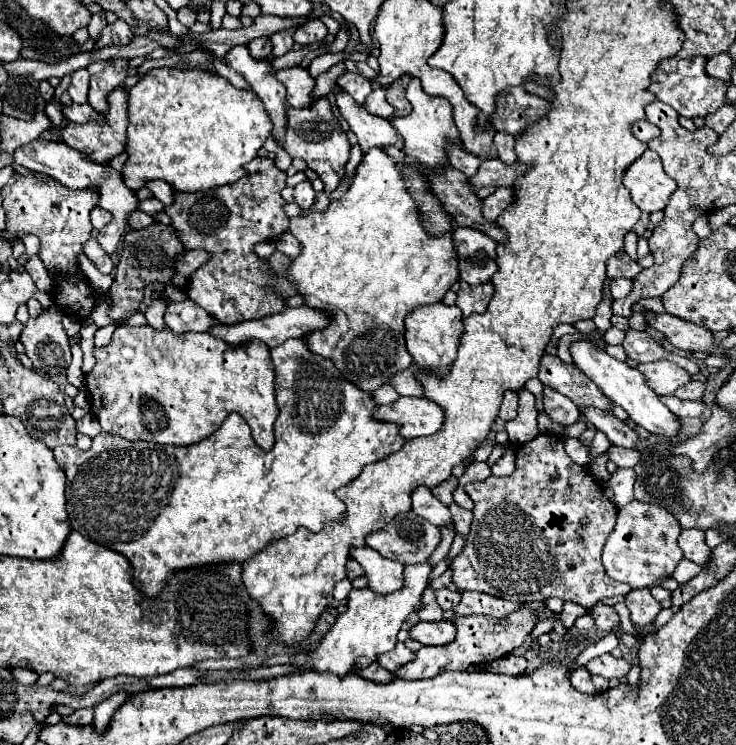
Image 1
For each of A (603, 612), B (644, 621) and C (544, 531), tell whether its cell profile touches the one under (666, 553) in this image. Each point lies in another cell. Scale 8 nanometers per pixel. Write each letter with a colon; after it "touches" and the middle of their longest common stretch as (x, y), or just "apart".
A: apart
B: touches (640, 587)
C: touches (601, 557)

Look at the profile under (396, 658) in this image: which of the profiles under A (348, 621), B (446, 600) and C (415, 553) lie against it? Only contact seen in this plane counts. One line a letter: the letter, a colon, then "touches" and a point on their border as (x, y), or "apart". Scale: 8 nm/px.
A: touches (386, 652)
B: apart
C: apart

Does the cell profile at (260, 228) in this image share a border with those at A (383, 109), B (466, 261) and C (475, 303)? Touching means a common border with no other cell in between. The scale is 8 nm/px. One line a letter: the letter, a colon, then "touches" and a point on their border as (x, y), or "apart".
A: apart
B: apart
C: apart

